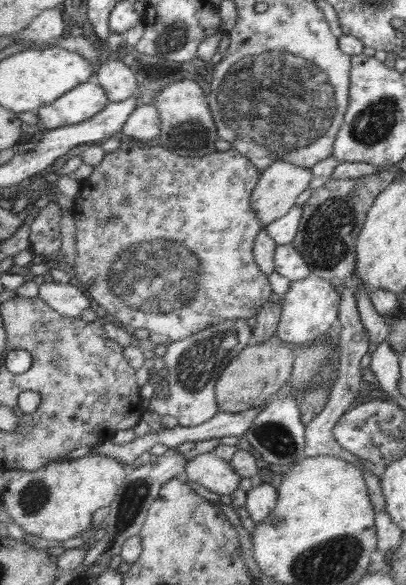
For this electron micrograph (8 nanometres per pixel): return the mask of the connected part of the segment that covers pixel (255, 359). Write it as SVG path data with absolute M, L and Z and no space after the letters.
M267 344L248 345L223 369L214 386L216 403L223 412L240 413L259 408L275 394L291 376L293 352L288 345L273 347Z

